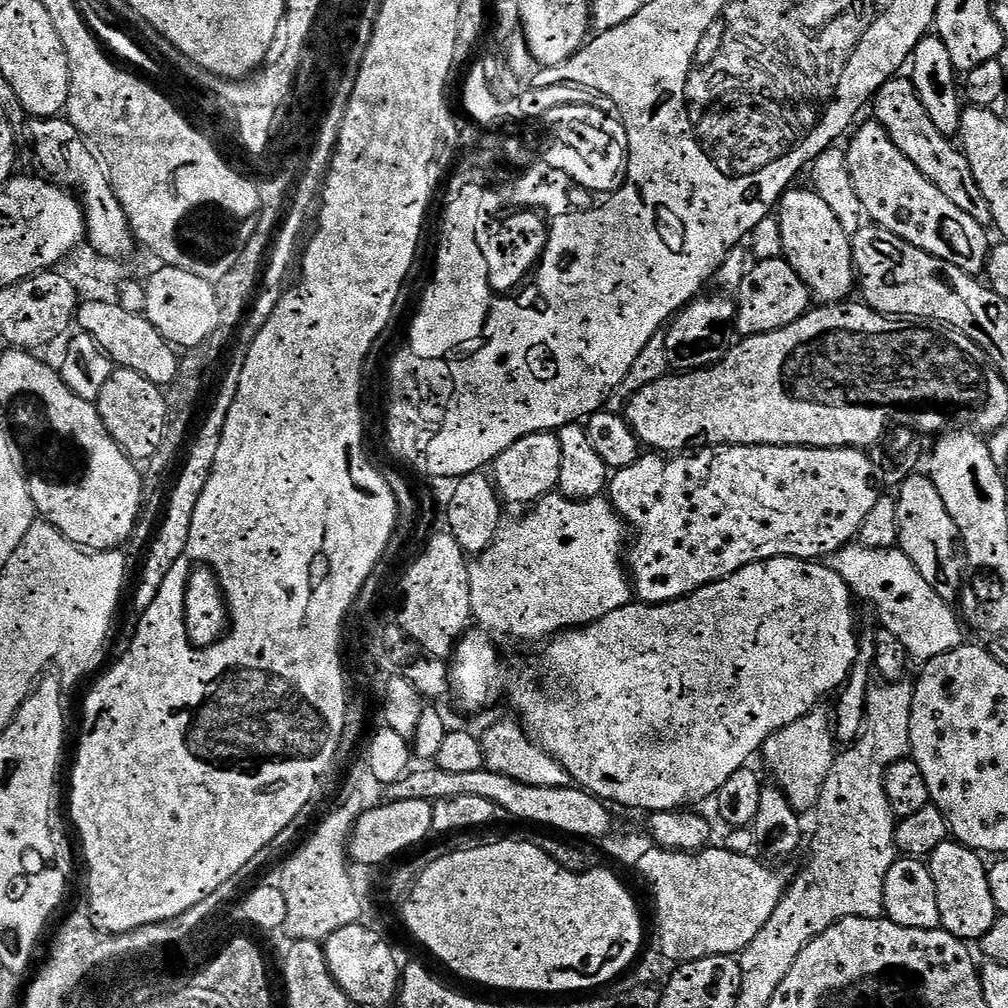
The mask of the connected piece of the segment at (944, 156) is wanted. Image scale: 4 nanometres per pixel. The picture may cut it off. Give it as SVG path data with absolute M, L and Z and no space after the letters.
M897 74L887 80L877 90L871 101L871 107L873 114L876 115L873 116L875 123L884 127L894 146L898 146L903 156L910 158L910 162L918 166L920 173L935 188L942 190L942 194L946 194L946 198L950 198L950 202L954 202L954 206L958 206L962 214L970 214L974 222L985 226L993 223L990 202L983 197L970 162L963 151L949 137L941 134L938 126L934 126L930 114L926 114L926 106L922 106L922 98L918 98L918 90L914 90L912 81L907 75Z

